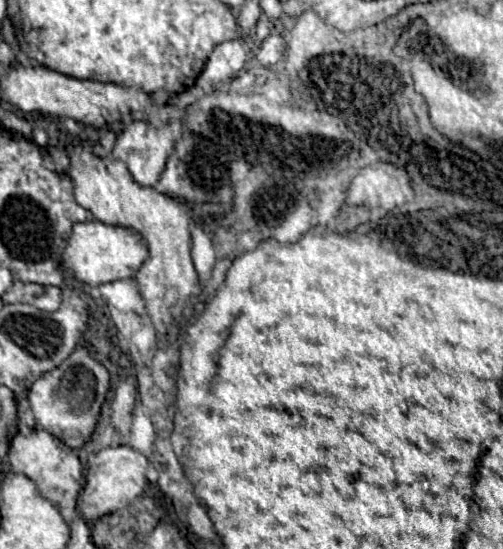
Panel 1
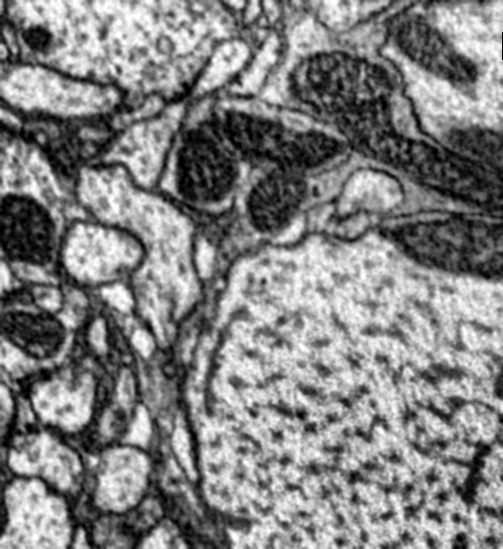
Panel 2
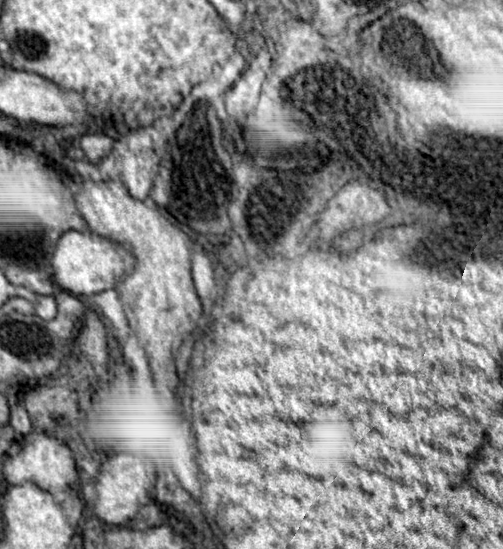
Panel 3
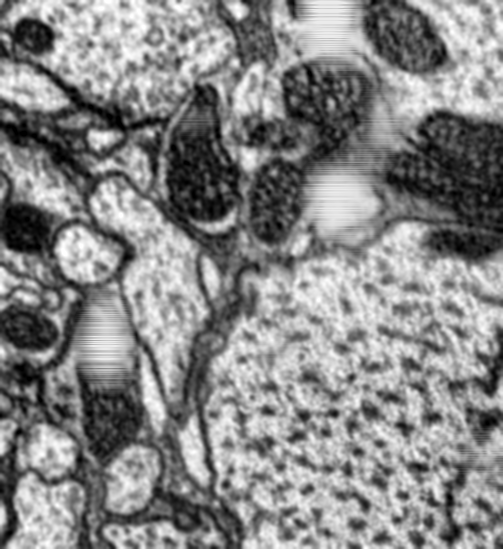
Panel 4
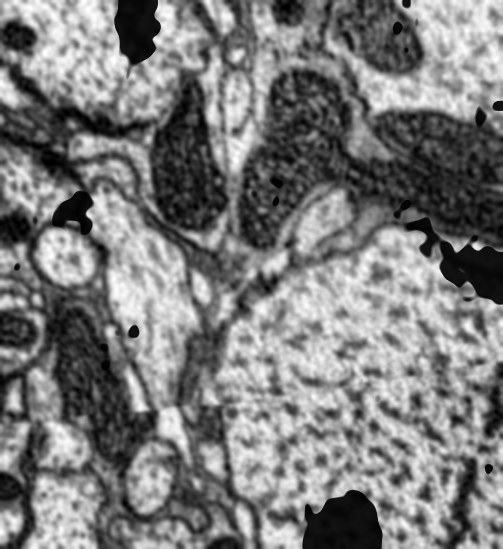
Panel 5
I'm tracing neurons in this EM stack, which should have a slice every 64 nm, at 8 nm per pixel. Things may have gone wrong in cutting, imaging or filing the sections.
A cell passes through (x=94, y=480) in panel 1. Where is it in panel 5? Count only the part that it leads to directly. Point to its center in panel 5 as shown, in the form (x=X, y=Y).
(x=151, y=479)

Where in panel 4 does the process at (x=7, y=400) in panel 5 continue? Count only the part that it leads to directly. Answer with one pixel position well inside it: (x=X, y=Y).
(x=32, y=388)

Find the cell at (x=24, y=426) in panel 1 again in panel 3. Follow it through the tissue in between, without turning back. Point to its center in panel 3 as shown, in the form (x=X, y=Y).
(x=21, y=421)

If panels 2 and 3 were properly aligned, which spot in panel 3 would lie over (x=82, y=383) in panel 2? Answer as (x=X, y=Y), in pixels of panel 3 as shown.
(x=77, y=392)

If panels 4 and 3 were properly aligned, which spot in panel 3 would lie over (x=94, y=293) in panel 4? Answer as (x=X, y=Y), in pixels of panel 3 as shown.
(x=89, y=302)

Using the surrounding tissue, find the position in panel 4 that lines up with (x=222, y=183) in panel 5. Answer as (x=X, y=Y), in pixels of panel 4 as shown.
(x=235, y=181)

